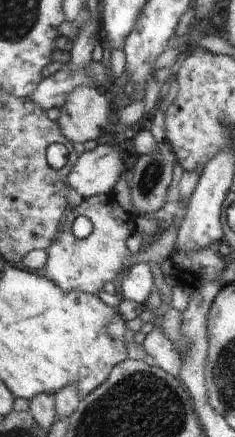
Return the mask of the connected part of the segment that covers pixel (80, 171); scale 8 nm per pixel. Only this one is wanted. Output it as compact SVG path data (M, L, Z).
M98 144L94 150L84 152L68 174L68 186L76 190L82 199L100 194L113 194L114 186L124 168L119 144Z

